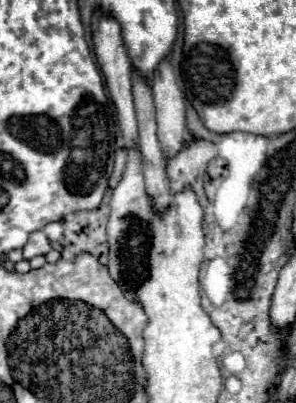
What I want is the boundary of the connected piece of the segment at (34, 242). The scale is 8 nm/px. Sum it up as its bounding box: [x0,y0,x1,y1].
[24,230,52,260]

